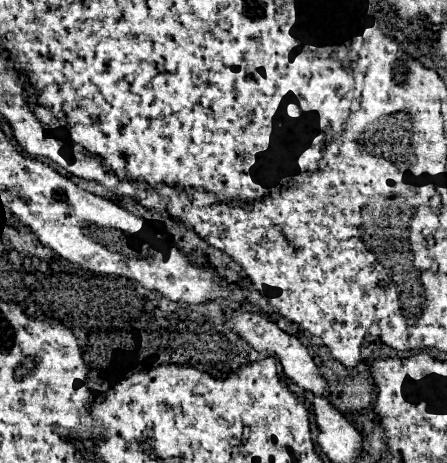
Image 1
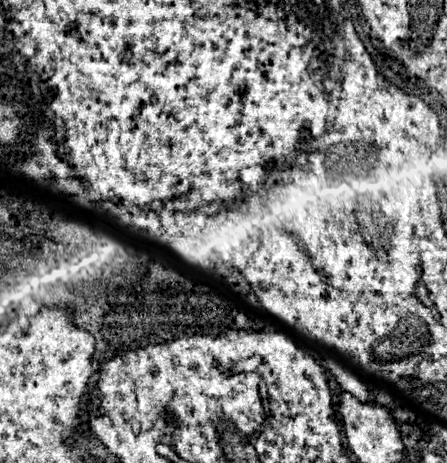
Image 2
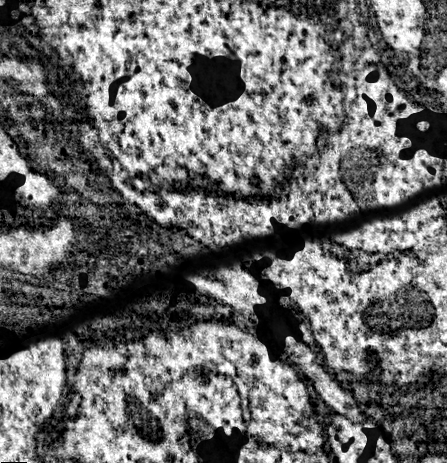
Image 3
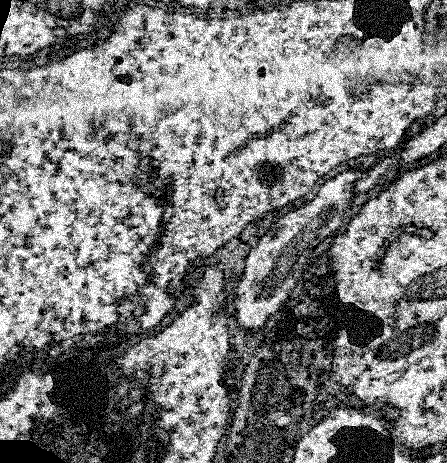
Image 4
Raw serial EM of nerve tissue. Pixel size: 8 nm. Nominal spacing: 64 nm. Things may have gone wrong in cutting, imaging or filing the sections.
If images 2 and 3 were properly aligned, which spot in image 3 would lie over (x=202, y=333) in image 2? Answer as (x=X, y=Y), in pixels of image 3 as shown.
(x=176, y=333)

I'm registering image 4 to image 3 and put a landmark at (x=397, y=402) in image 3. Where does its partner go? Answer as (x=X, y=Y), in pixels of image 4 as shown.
(x=438, y=83)

